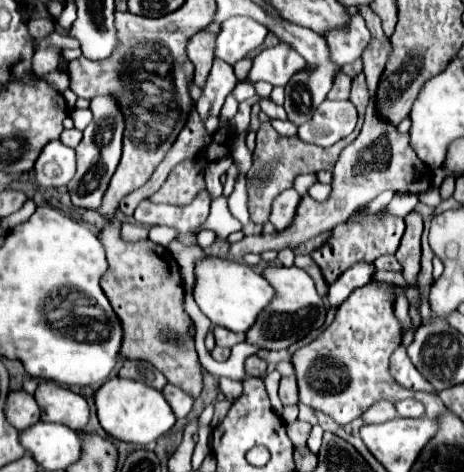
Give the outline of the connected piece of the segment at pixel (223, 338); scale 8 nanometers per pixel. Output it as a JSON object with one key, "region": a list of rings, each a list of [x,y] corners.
{"region":[[[215,326],[213,332],[215,332],[215,342],[221,348],[233,348],[237,342],[245,342],[245,334],[235,334],[223,326]]]}

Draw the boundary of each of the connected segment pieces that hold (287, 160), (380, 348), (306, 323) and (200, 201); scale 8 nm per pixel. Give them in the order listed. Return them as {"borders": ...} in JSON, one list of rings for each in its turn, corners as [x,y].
{"borders":[[[[359,74],[353,78],[353,88],[351,88],[351,102],[359,108],[359,126],[347,136],[343,138],[339,144],[333,144],[329,148],[321,148],[315,144],[307,144],[303,140],[299,140],[297,136],[291,138],[283,138],[277,136],[277,132],[273,130],[271,122],[261,122],[259,130],[257,130],[257,144],[255,144],[255,166],[251,166],[251,174],[247,176],[247,190],[249,190],[249,212],[250,217],[255,224],[263,224],[269,220],[271,214],[271,204],[273,200],[287,188],[293,188],[293,182],[299,174],[307,174],[307,172],[321,172],[321,170],[331,170],[341,154],[341,150],[345,146],[349,146],[361,132],[363,126],[363,116],[365,116],[365,108],[369,102],[369,92],[367,92],[367,84],[365,84],[365,76]]],[[[371,280],[369,284],[353,290],[351,296],[337,308],[333,324],[327,330],[323,330],[321,336],[315,338],[311,344],[299,348],[293,354],[293,366],[297,374],[297,384],[299,384],[299,402],[331,416],[337,424],[349,424],[351,420],[359,418],[369,406],[373,406],[377,400],[383,400],[383,398],[387,400],[419,398],[425,402],[431,414],[433,406],[439,406],[433,394],[407,390],[401,384],[397,384],[389,372],[389,358],[401,344],[401,332],[403,332],[403,324],[395,316],[395,298],[391,292],[391,282]]],[[[269,266],[265,268],[263,276],[275,286],[275,298],[271,300],[271,306],[263,310],[259,316],[259,322],[247,332],[247,342],[257,344],[265,350],[283,350],[295,344],[297,340],[305,338],[311,330],[317,330],[325,322],[325,304],[323,298],[315,290],[315,282],[309,278],[309,274],[297,266],[285,268],[285,266]]],[[[207,190],[199,192],[191,204],[175,206],[175,204],[155,204],[149,198],[143,200],[133,218],[145,226],[169,226],[177,230],[177,242],[183,246],[197,246],[197,234],[203,228],[209,216],[211,194]]]]}

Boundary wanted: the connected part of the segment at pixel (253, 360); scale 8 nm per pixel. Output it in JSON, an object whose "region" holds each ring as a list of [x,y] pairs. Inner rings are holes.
{"region":[[[249,356],[247,362],[245,362],[245,372],[249,376],[263,376],[265,368],[267,368],[267,362],[263,358],[259,358],[259,356]]]}

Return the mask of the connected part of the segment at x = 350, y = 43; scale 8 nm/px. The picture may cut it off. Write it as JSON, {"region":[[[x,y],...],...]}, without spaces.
{"region":[[[357,14],[351,16],[351,20],[345,28],[335,28],[324,34],[324,38],[331,46],[331,58],[335,58],[335,62],[339,62],[339,66],[343,66],[343,64],[351,64],[363,56],[365,48],[371,42],[371,32],[365,26],[365,20]]]}

